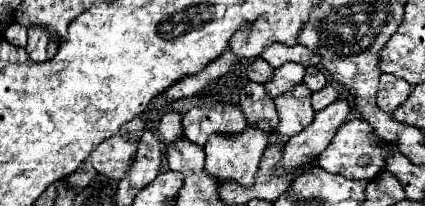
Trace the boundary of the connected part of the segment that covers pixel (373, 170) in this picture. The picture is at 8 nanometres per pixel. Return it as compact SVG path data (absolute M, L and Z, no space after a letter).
M362 119L346 121L342 127L338 127L332 143L318 157L318 165L324 171L328 171L328 173L344 175L344 177L350 177L350 179L366 179L366 181L372 181L384 169L386 155L398 149L396 145L390 145L390 143L386 143L386 147L378 147L374 143L374 139L378 139L378 137L376 137L376 133L372 131L372 127L366 121L362 121Z

